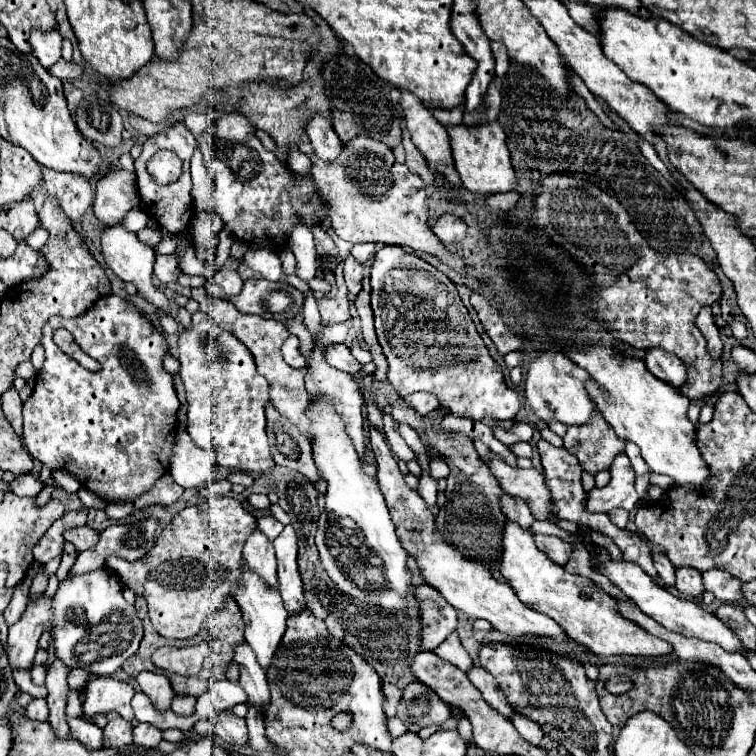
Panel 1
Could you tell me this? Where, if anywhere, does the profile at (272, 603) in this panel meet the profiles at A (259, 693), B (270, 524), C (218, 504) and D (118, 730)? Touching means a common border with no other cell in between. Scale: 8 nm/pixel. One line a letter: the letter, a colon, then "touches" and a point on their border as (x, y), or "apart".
A: touches (255, 655)
B: apart
C: touches (239, 578)
D: apart

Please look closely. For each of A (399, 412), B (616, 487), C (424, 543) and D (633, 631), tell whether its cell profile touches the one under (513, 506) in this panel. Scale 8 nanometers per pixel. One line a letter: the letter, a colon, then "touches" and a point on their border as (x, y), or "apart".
A: touches (501, 506)
B: apart
C: apart
D: touches (517, 523)

